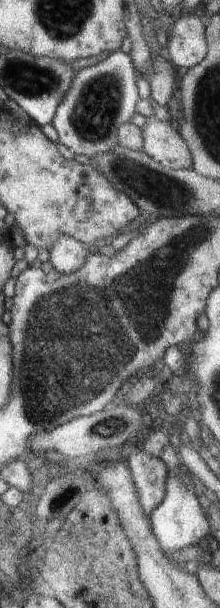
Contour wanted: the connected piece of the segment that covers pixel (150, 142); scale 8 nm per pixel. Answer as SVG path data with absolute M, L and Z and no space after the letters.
M155 116L143 126L143 151L161 166L176 169L192 168L192 159L187 144L173 130L169 122L162 122Z

